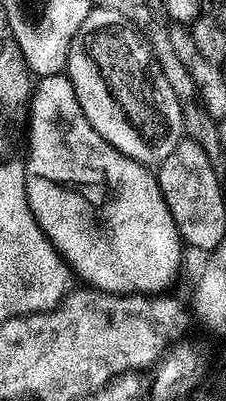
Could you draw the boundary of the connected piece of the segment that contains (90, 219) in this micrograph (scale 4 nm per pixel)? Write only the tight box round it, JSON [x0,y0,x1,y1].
[24,74,182,294]

